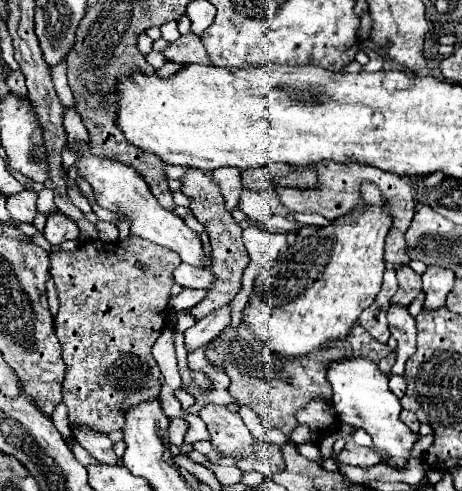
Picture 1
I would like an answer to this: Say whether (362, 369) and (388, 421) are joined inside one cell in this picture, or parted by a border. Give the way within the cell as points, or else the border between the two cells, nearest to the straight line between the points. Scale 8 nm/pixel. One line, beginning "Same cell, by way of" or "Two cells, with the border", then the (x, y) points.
Same cell, by way of (383, 422)

